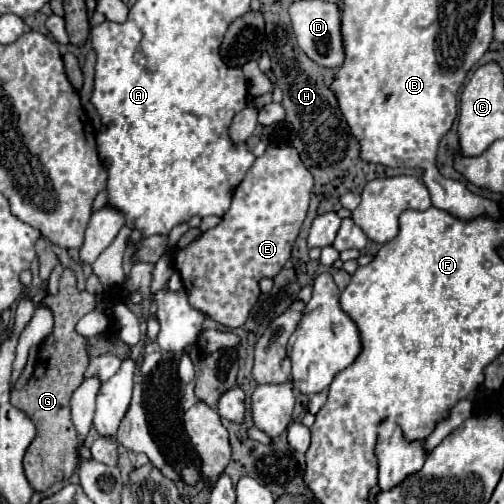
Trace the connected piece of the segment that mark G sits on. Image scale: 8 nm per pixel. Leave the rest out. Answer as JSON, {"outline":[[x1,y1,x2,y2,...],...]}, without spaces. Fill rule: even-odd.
{"outline":[[66,269,60,279,58,295,48,295,44,303,54,313,54,331,46,337,44,345,40,345,32,379,26,383,24,389,20,391,12,389,10,393,10,403,16,409,24,411,24,415,28,415,36,425,36,437,24,455,24,471,28,483,38,493,46,491,50,485,58,481,68,479,76,469,78,439,76,439,76,429,70,421,68,401,82,383,84,371,88,367,88,353,86,353,86,339,80,337,74,331,74,327,86,313,96,309,96,297,90,293,80,293,76,289,74,273]]}

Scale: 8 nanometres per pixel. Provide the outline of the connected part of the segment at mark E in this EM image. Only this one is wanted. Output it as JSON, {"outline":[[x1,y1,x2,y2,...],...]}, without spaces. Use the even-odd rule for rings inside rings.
{"outline":[[290,145,268,147,266,153,254,161,254,165,240,181,240,185,234,189,232,205,222,217,222,221,214,229,208,229,200,239,192,241,186,249,174,251,172,261,182,275,182,283,184,289,188,291,190,305,226,327,240,327,248,319,248,313,260,295,258,281,262,277,278,275,284,263,288,261,292,245,298,237,298,231,308,211,312,185,314,179,300,161,300,155,294,147]]}

